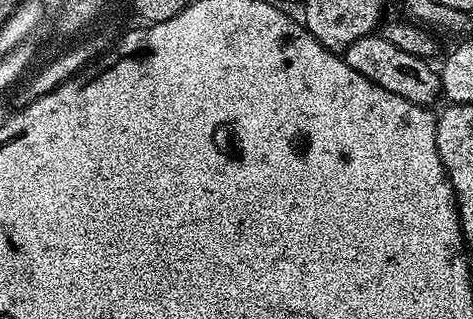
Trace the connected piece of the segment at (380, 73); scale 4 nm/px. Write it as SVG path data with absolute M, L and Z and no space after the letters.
M374 32L355 40L345 47L343 57L348 66L359 72L359 76L367 76L367 80L379 84L379 88L395 92L395 96L403 96L403 100L428 107L433 104L429 102L435 101L441 94L440 73L434 67L432 70L426 59L411 56L411 52L402 52L395 48L395 44L391 44L380 33Z

